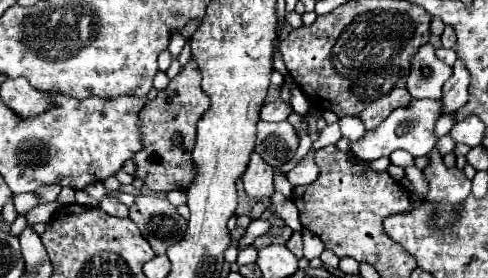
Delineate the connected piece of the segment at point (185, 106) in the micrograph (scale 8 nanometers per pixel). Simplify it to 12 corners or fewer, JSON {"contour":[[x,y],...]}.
{"contour":[[193,60],[141,110],[135,178],[153,192],[195,180],[209,108]]}

